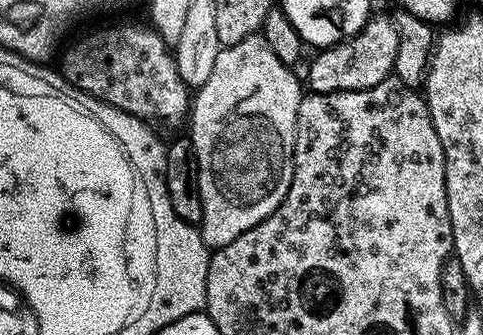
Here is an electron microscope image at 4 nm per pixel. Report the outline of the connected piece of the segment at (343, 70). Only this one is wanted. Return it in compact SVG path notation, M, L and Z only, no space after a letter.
M371 16L355 37L327 45L319 52L322 54L310 65L309 88L315 93L339 93L376 87L376 83L393 74L397 42L398 32L393 16Z

